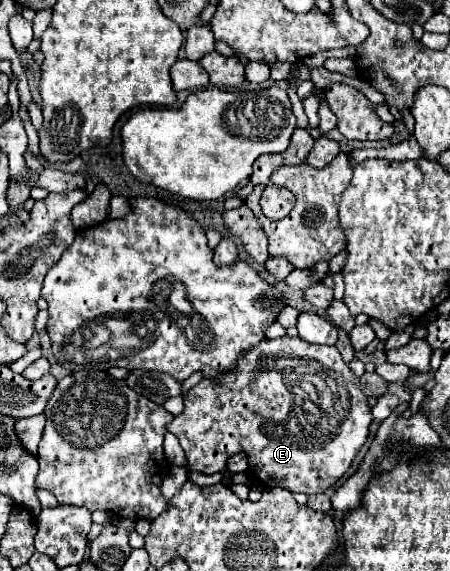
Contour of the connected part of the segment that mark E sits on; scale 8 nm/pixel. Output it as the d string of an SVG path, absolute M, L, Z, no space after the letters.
M283 336L279 340L263 340L261 344L257 344L255 348L251 348L247 354L243 354L237 362L237 372L227 372L221 376L221 384L211 382L211 380L201 380L197 386L193 386L189 390L189 394L185 396L185 410L183 414L175 416L173 422L167 426L167 430L171 434L175 434L187 454L189 460L189 470L197 470L203 474L215 474L215 472L225 472L225 464L233 454L247 454L249 460L249 468L255 474L255 478L259 482L263 482L265 488L287 488L289 492L303 492L303 494L319 494L325 492L329 486L333 486L351 466L351 460L355 458L355 454L359 452L359 448L365 444L367 438L367 430L371 424L373 416L371 416L371 408L367 406L367 396L361 392L359 388L359 378L349 370L349 366L343 362L339 350L335 346L315 346L309 344L301 338L289 338Z

